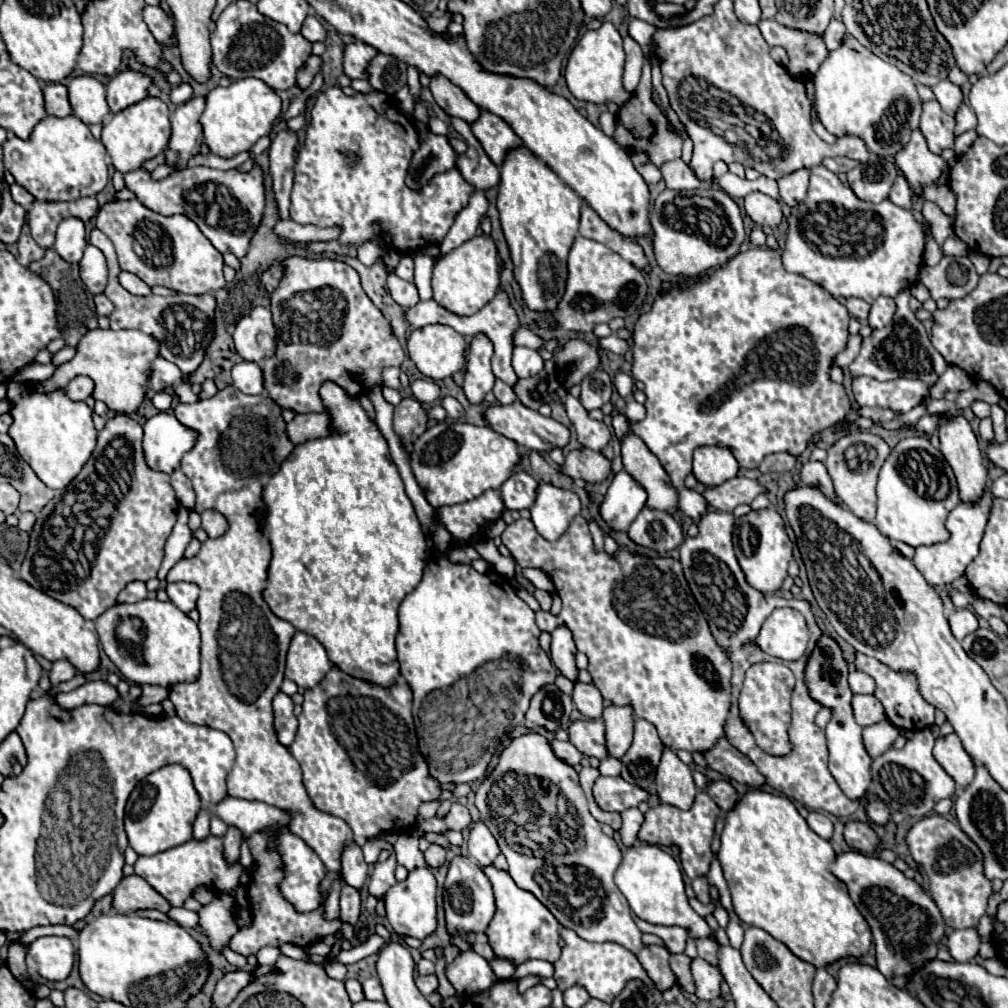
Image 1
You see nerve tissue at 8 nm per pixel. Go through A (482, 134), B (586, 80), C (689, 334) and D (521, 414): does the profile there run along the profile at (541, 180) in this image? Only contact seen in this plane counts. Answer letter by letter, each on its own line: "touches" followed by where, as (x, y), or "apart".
A: touches (507, 153)
B: apart
C: apart
D: apart

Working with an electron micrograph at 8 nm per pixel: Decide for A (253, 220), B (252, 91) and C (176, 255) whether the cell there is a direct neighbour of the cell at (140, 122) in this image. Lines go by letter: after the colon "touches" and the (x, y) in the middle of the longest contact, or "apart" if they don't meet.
A: touches (132, 170)
B: apart
C: apart

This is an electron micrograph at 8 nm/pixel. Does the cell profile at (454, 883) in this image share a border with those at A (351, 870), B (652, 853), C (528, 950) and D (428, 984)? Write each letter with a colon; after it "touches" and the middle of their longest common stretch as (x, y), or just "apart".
A: apart
B: apart
C: touches (493, 896)
D: apart

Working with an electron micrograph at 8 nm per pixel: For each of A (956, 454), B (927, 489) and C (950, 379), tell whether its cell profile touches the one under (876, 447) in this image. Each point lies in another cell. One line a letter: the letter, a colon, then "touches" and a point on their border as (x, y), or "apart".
A: apart
B: touches (877, 481)
C: apart

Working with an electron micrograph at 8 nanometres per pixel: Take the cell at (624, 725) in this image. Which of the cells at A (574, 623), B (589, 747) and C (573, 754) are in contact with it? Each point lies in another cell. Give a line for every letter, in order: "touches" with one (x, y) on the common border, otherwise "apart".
A: touches (628, 705)
B: touches (605, 737)
C: apart

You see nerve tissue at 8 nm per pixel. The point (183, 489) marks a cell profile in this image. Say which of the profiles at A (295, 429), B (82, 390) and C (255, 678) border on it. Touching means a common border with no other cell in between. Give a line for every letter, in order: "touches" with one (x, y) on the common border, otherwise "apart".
A: apart
B: apart
C: touches (191, 484)

